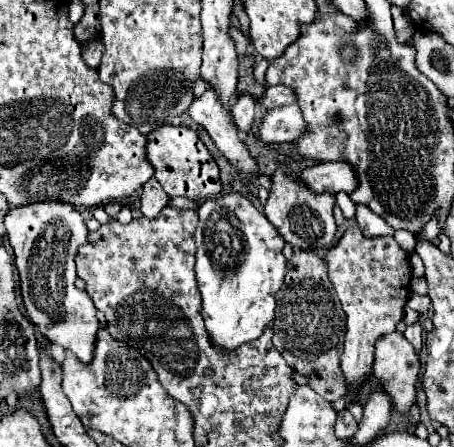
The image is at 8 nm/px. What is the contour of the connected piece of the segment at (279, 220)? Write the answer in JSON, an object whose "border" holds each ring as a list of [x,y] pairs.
{"border":[[[279,167],[271,181],[271,193],[265,203],[265,217],[277,227],[287,243],[301,251],[325,251],[335,237],[337,225],[333,219],[335,197],[331,193],[311,193],[305,183],[295,175],[289,175],[285,167]]]}

